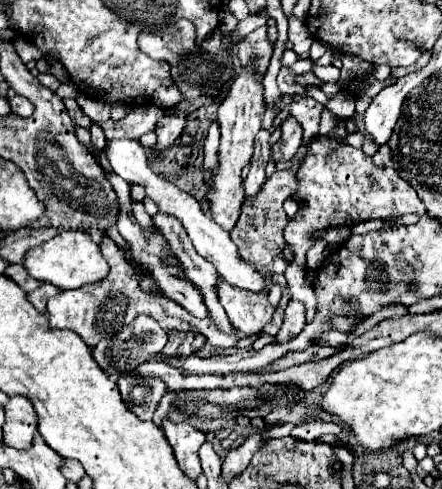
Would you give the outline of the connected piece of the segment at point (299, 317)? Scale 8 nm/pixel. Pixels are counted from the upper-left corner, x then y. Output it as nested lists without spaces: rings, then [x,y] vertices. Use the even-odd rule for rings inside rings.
[[[291,300],[285,308],[285,320],[283,326],[279,330],[279,334],[275,336],[277,342],[287,342],[291,338],[295,338],[305,326],[305,304],[299,300]]]

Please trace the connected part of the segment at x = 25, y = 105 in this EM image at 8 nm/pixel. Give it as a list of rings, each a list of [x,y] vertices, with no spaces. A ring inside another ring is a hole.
[[[13,96],[11,100],[9,100],[9,104],[11,104],[11,110],[15,112],[15,114],[19,114],[19,116],[31,116],[33,114],[33,104],[27,100],[27,98],[23,98],[23,96]]]

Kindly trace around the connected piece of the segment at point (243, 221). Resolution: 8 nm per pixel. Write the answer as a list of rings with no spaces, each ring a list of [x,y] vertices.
[[[273,172],[269,180],[261,186],[261,190],[245,198],[241,206],[241,216],[231,230],[231,240],[237,244],[241,258],[251,262],[257,270],[269,266],[275,256],[283,254],[285,240],[283,240],[283,228],[287,226],[287,216],[283,214],[283,202],[295,194],[295,174],[293,172]]]

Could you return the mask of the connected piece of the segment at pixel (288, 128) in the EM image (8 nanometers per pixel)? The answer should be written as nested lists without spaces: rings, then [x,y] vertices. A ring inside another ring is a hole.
[[[289,114],[287,118],[285,118],[285,122],[283,122],[283,140],[285,140],[285,144],[283,144],[283,160],[289,160],[295,152],[297,152],[297,148],[301,146],[301,140],[303,140],[303,128],[301,128],[301,124]]]

